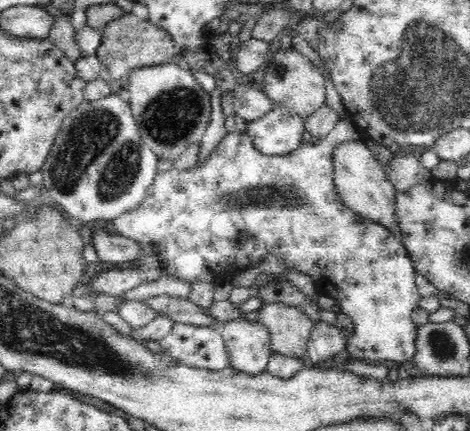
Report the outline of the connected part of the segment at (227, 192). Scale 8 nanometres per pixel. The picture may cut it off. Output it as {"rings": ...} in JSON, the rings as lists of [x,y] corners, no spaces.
{"rings":[[[349,117],[340,120],[334,128],[320,140],[312,143],[302,144],[298,149],[281,156],[268,156],[260,153],[249,139],[246,132],[239,132],[237,129],[228,133],[222,141],[216,146],[216,149],[208,155],[206,163],[202,166],[192,166],[189,169],[178,170],[172,168],[170,170],[161,170],[155,174],[154,183],[147,190],[147,196],[142,204],[139,205],[132,213],[126,213],[117,217],[112,223],[111,228],[118,236],[134,240],[143,246],[144,249],[152,251],[152,255],[160,260],[163,273],[173,275],[178,279],[183,279],[189,284],[196,282],[210,282],[211,284],[222,285],[227,282],[231,283],[231,279],[237,274],[248,269],[256,267],[258,263],[262,263],[262,259],[266,255],[276,255],[278,260],[284,263],[286,271],[297,269],[306,275],[310,275],[314,281],[326,281],[326,285],[330,283],[332,287],[336,287],[337,310],[350,317],[353,321],[353,331],[347,333],[347,350],[352,355],[353,360],[370,361],[370,360],[388,360],[388,361],[410,361],[416,353],[416,340],[418,327],[412,322],[412,312],[419,307],[422,295],[416,288],[416,268],[412,263],[405,245],[399,238],[399,234],[392,232],[386,225],[382,225],[379,221],[372,221],[371,218],[364,217],[363,214],[356,213],[350,209],[339,198],[337,191],[332,164],[332,151],[338,143],[344,141],[354,141],[354,139],[362,139],[362,132],[356,127],[356,124]]]}

